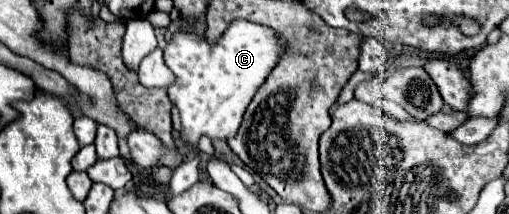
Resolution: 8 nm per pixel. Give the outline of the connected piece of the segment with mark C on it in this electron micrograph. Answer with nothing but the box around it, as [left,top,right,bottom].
[163,19,285,145]

